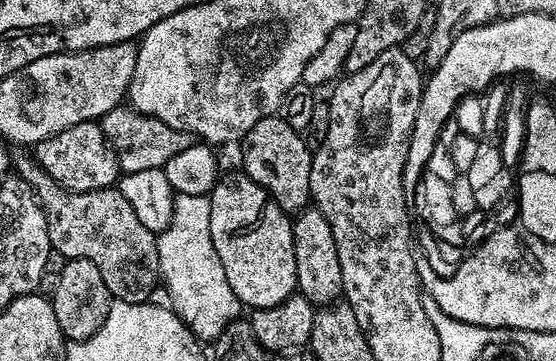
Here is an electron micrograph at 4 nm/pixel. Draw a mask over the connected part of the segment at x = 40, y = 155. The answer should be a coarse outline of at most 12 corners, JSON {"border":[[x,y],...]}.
{"border":[[95,121],[34,146],[70,191],[110,189],[121,176]]}

